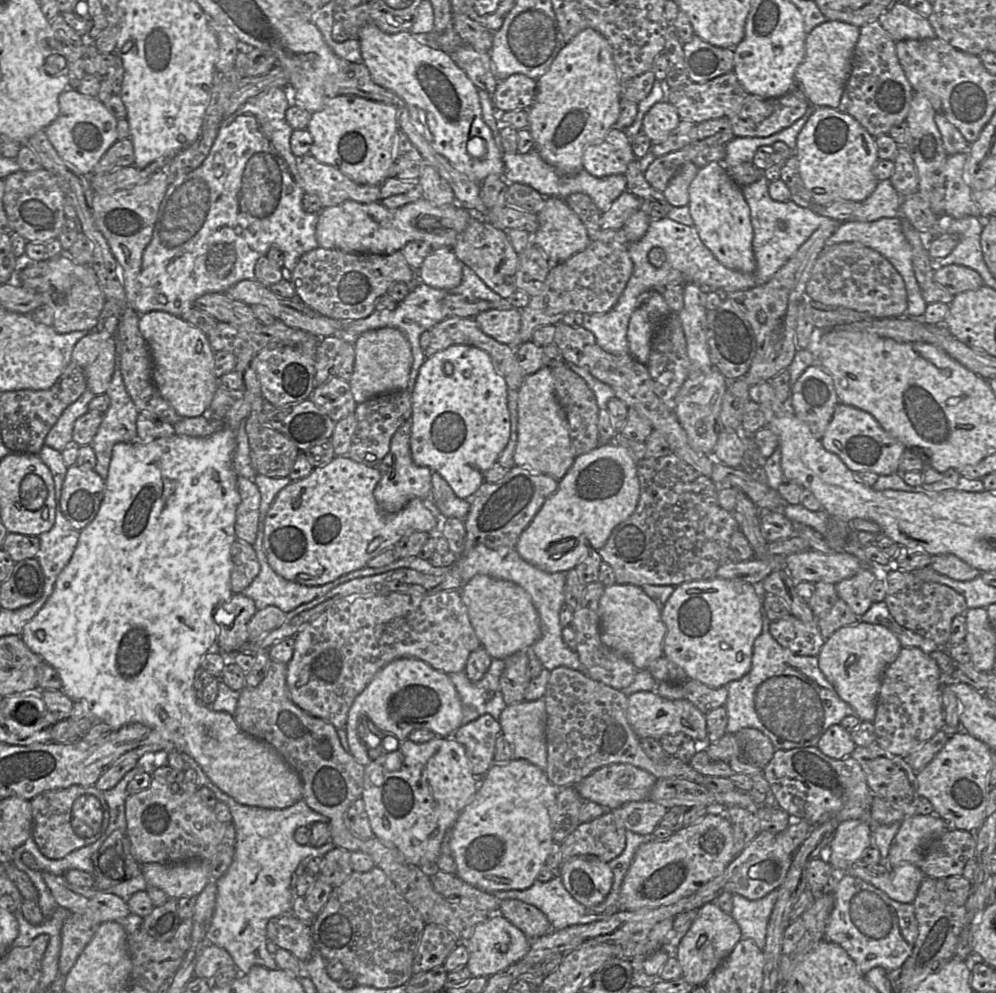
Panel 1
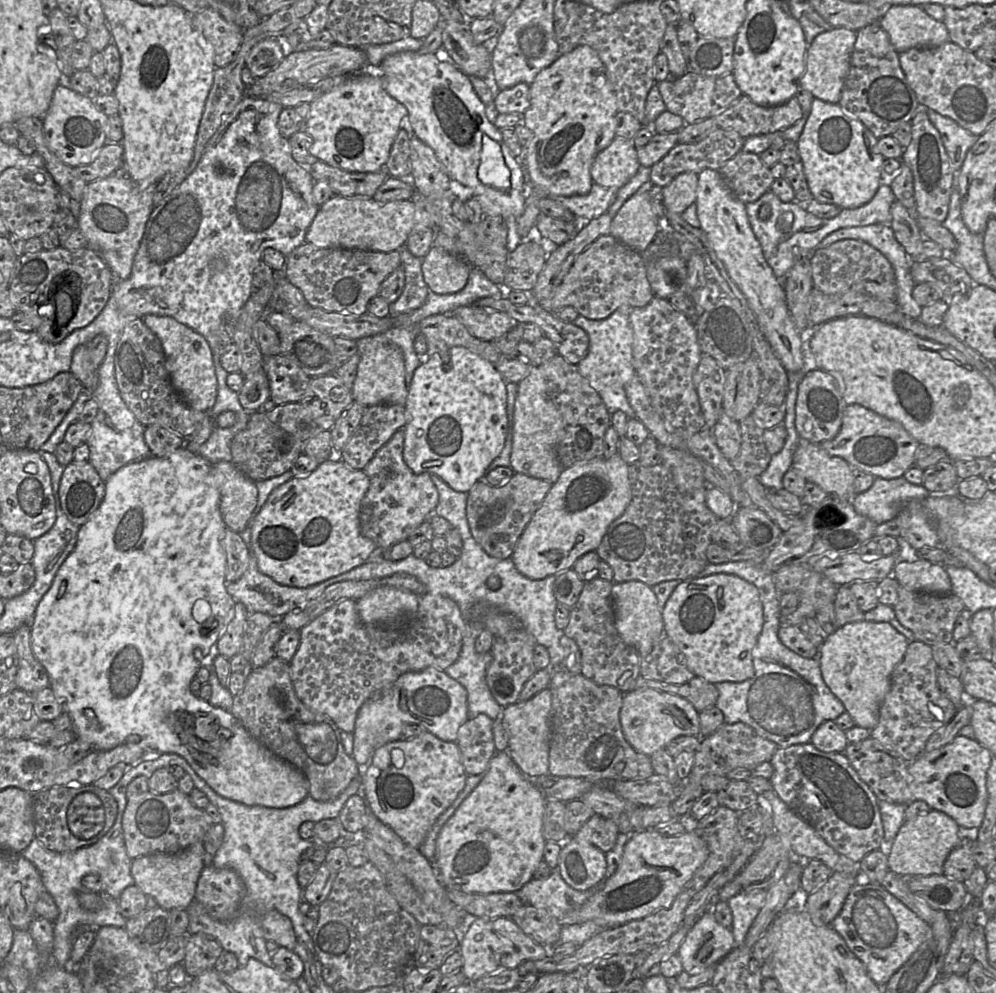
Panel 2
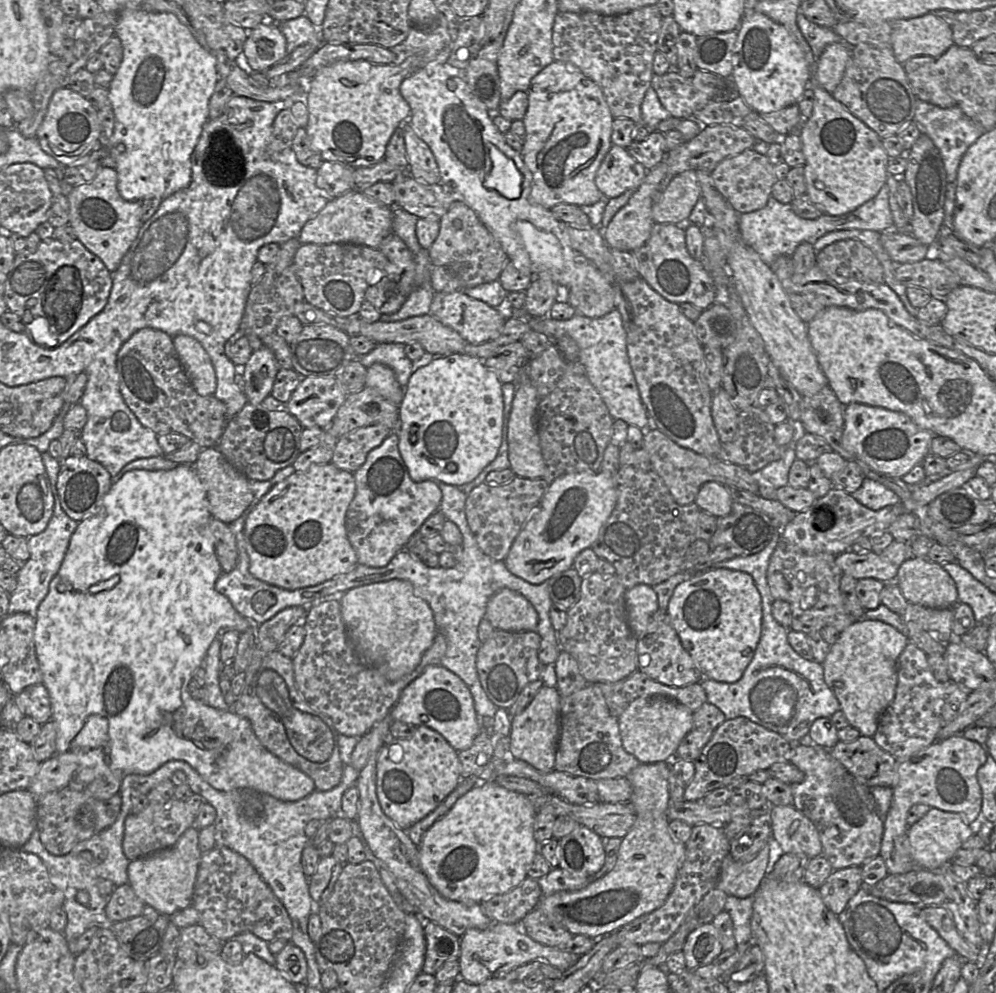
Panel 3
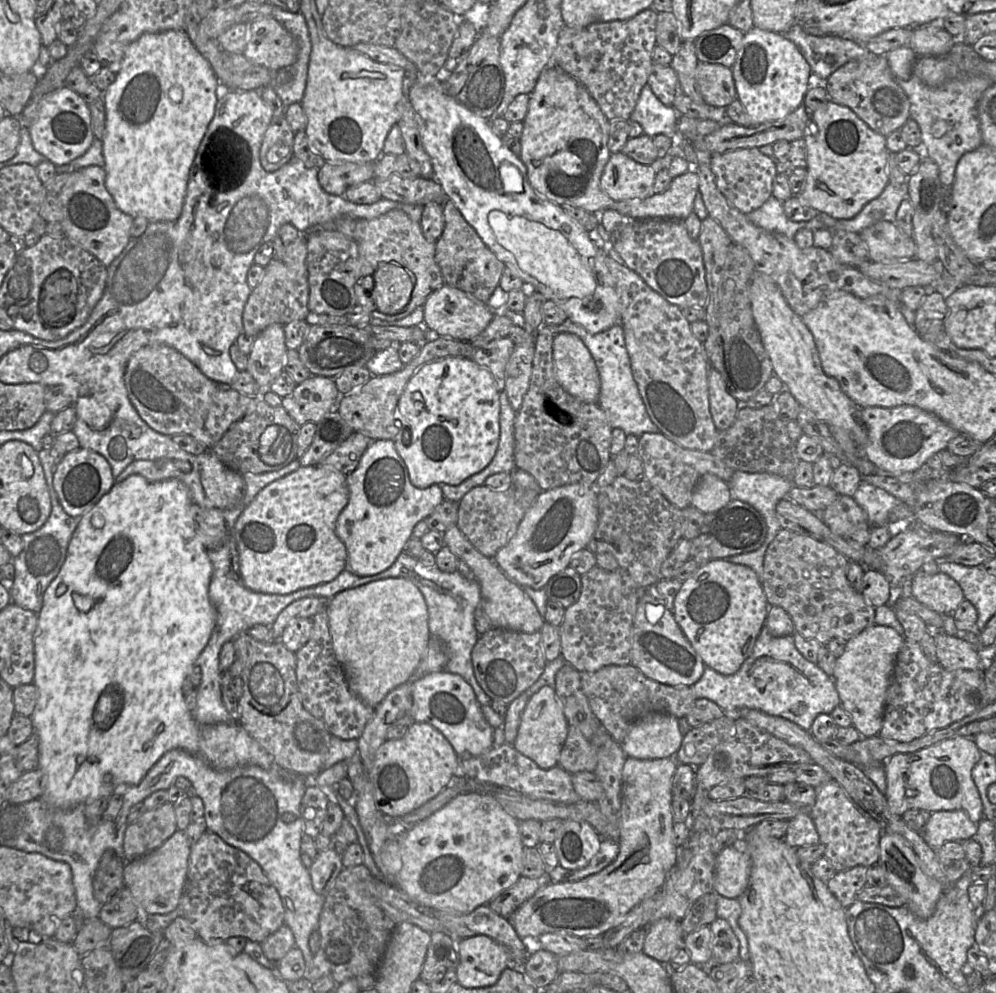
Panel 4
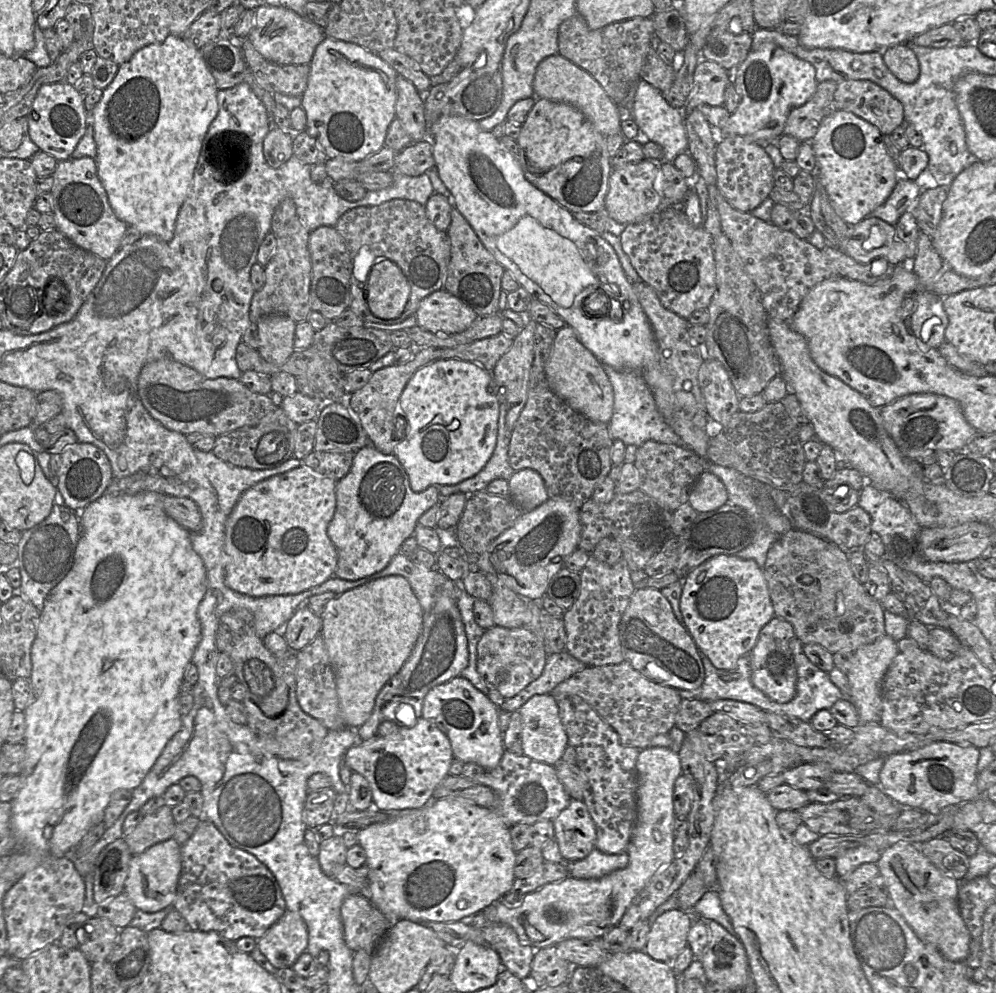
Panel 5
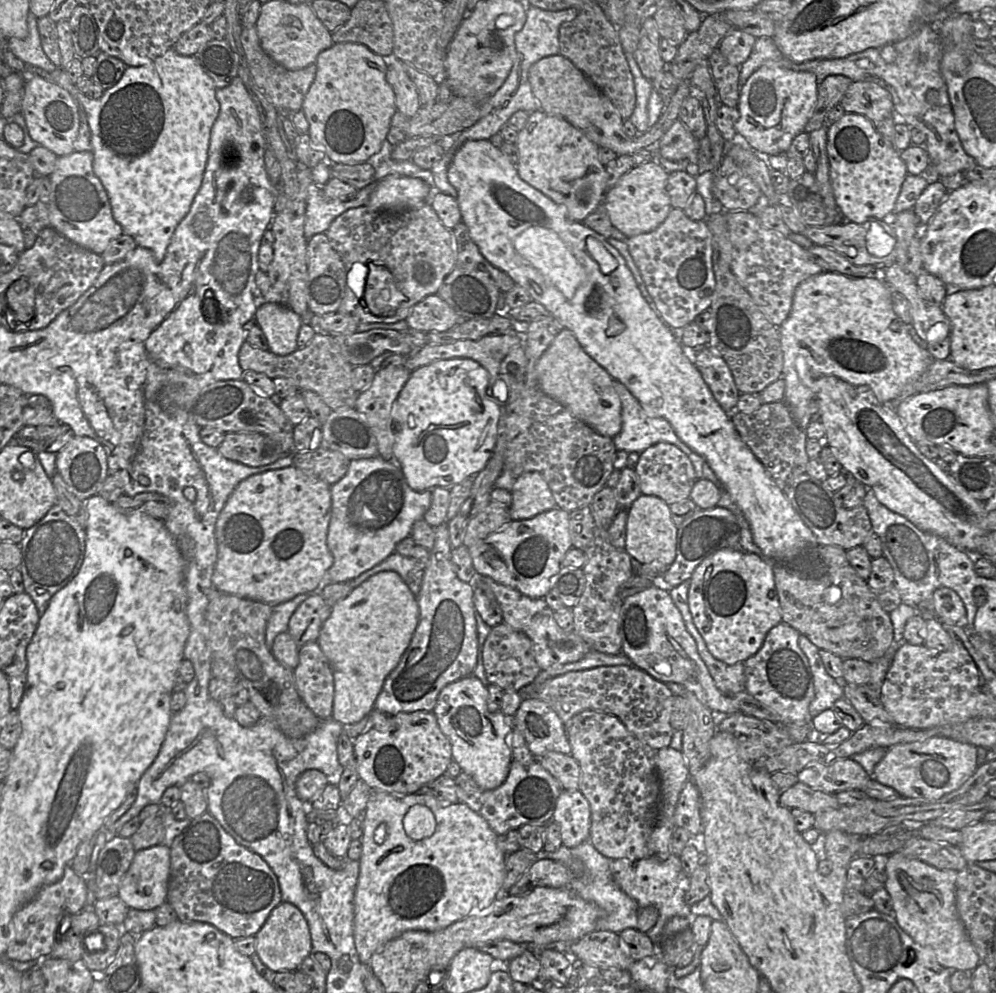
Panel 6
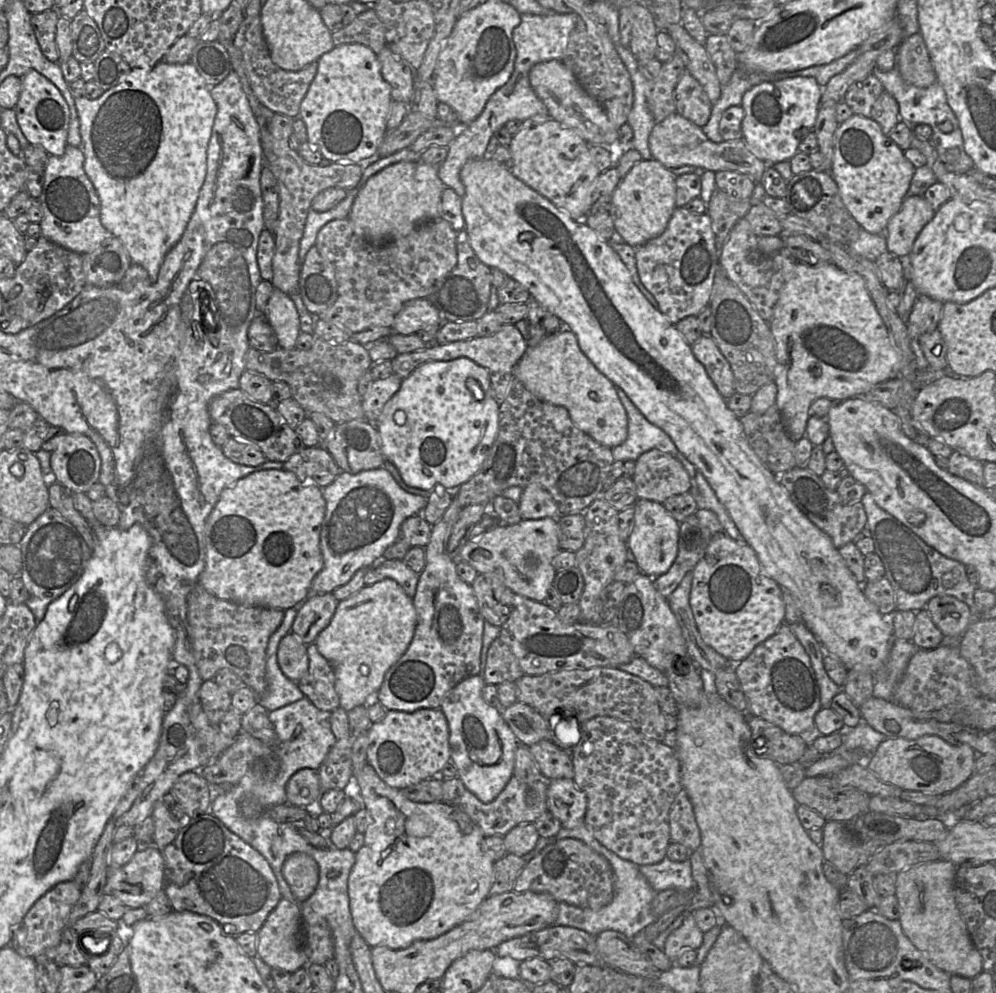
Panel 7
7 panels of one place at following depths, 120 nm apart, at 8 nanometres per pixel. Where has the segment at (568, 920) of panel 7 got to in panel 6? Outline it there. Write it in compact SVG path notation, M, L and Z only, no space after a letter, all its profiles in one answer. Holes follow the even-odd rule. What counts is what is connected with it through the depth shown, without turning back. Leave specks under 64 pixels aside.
M590 841L583 842L574 848L560 847L558 851L548 852L546 858L560 863L572 860L581 861L583 872L581 876L575 877L570 882L568 888L577 896L599 907L601 916L597 921L596 930L620 933L627 928L636 929L640 907L615 883L611 872L611 862L615 859L609 859L600 854Z

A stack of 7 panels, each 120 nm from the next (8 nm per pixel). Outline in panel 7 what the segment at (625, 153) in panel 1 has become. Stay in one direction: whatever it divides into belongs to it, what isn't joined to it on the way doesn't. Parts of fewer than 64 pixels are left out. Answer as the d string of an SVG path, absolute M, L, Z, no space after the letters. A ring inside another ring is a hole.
M654 158L642 159L622 177L614 190L611 204L611 218L625 243L639 247L650 239L660 236L666 229L675 209L675 178L670 169Z

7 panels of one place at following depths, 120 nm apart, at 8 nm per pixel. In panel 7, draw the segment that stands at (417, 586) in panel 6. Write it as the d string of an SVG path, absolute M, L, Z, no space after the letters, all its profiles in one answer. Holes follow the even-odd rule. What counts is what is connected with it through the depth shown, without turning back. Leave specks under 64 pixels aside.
M386 560L378 567L369 570L365 575L364 583L369 586L385 578L395 580L409 597L414 597L419 574L409 568L403 560Z

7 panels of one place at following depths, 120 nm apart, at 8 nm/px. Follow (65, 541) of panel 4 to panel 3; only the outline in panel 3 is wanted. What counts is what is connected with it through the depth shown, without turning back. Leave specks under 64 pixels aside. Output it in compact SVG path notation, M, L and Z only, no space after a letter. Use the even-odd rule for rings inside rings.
M52 488L51 491L54 497L53 515L44 531L27 538L30 557L25 563L21 564L21 568L16 574L17 587L10 593L9 614L23 612L36 617L38 606L47 595L50 582L60 569L70 538L78 526L79 522L73 520L64 512L60 498L55 495Z

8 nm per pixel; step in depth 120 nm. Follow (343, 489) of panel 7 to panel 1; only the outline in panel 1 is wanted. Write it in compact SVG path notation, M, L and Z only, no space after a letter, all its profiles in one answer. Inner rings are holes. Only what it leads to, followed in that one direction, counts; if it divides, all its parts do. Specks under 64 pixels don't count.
M407 420L392 437L390 450L378 465L381 479L374 489L374 497L380 509L386 513L396 513L412 499L427 500L431 495L432 470L414 463L410 448L411 430L412 421Z

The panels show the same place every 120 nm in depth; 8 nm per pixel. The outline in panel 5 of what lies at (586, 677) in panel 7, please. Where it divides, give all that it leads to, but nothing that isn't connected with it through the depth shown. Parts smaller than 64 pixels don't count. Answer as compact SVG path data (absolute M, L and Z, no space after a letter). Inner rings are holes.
M627 661L621 662L619 664L609 664L606 666L595 666L595 667L586 667L580 672L575 673L567 680L561 682L558 684L550 693L551 696L554 697L554 699L558 702L561 699L568 697L568 696L579 696L581 699L583 699L587 704L589 704L597 713L598 715L606 722L608 723L618 734L620 743L623 746L627 747L636 747L639 749L646 749L650 747L650 741L651 739L658 735L658 734L667 734L670 732L670 730L675 726L675 718L676 714L679 710L680 703L682 701L682 698L678 692L677 689L669 686L664 686L659 683L656 683L645 676L643 676L640 672L635 670L631 664Z

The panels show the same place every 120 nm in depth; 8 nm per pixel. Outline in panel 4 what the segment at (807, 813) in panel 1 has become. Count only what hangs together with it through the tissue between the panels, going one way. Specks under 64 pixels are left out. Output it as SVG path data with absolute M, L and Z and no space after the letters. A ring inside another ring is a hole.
M834 779L814 788L816 800L808 813L819 834L819 841L824 845L823 856L830 861L834 870L841 872L855 866L870 868L878 864L882 836L879 824L864 816Z

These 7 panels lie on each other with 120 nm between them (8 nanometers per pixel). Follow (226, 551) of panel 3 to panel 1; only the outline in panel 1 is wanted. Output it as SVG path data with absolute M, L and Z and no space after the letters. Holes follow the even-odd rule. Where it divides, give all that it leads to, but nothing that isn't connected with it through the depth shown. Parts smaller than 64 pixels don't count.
M236 539L231 547L232 572L231 589L242 593L260 572L260 563L253 546Z

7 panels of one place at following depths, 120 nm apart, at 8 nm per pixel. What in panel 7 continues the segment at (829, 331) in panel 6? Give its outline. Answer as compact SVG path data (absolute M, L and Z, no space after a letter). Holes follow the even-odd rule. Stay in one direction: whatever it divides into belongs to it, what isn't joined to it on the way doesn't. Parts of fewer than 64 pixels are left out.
M802 262L795 263L790 279L780 291L769 326L776 346L777 372L774 382L777 386L777 395L775 406L781 414L788 436L795 443L805 436L807 421L810 417L809 408L811 403L817 398L824 397L833 402L844 401L865 394L877 384L900 375L901 357L891 344L885 323L869 295L864 278L857 273L845 272L833 263L818 263L815 266L810 266Z

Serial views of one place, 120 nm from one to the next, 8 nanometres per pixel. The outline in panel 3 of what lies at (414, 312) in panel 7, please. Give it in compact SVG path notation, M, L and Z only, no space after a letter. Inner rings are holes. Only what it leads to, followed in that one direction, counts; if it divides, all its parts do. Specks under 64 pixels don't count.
M463 290L449 293L434 293L429 314L445 326L458 332L469 344L482 344L495 340L501 334L507 317L511 317L508 313L501 313L495 307L481 300L467 296Z

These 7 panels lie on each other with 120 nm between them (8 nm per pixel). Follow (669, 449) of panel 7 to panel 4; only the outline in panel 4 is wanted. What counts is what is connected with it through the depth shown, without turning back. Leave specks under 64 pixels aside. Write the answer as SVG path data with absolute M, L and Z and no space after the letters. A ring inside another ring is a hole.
M567 319L560 325L545 325L538 327L536 334L572 333L577 335L588 348L597 366L600 376L600 394L598 404L603 410L612 429L620 428L626 435L640 437L644 433L658 433L658 427L648 415L643 399L634 380L629 354L625 344L624 330L621 324L610 329L591 334L582 326Z

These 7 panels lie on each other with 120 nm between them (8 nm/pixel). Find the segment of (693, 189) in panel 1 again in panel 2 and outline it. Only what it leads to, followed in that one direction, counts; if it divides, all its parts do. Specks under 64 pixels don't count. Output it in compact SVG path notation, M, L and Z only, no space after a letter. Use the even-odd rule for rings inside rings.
M705 169L698 174L697 216L718 258L730 278L743 293L757 320L760 331L788 372L802 370L804 359L802 341L786 300L783 279L778 279L765 260L762 247L749 223L746 205L738 200L719 171Z

